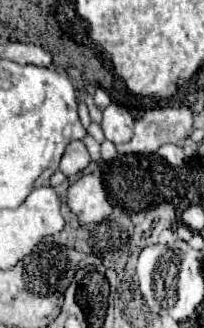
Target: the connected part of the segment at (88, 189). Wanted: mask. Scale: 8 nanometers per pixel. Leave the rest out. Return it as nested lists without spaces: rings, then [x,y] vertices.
[[[85,174],[79,180],[75,180],[67,188],[67,206],[71,208],[71,212],[79,220],[105,220],[113,212],[113,206],[107,200],[107,194],[105,194],[105,188],[103,188],[103,182],[101,182],[99,174]]]

